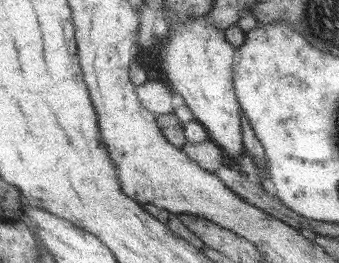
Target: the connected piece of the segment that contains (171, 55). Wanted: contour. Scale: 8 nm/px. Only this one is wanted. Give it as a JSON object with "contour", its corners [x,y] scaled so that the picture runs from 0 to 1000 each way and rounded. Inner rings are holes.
{"contour":[[[614,61],[560,68],[543,91],[519,91],[484,144],[472,190],[481,300],[513,354],[546,376],[546,395],[687,624],[720,574],[711,506],[711,449],[687,281],[699,183],[667,152],[664,118],[640,110]]]}

